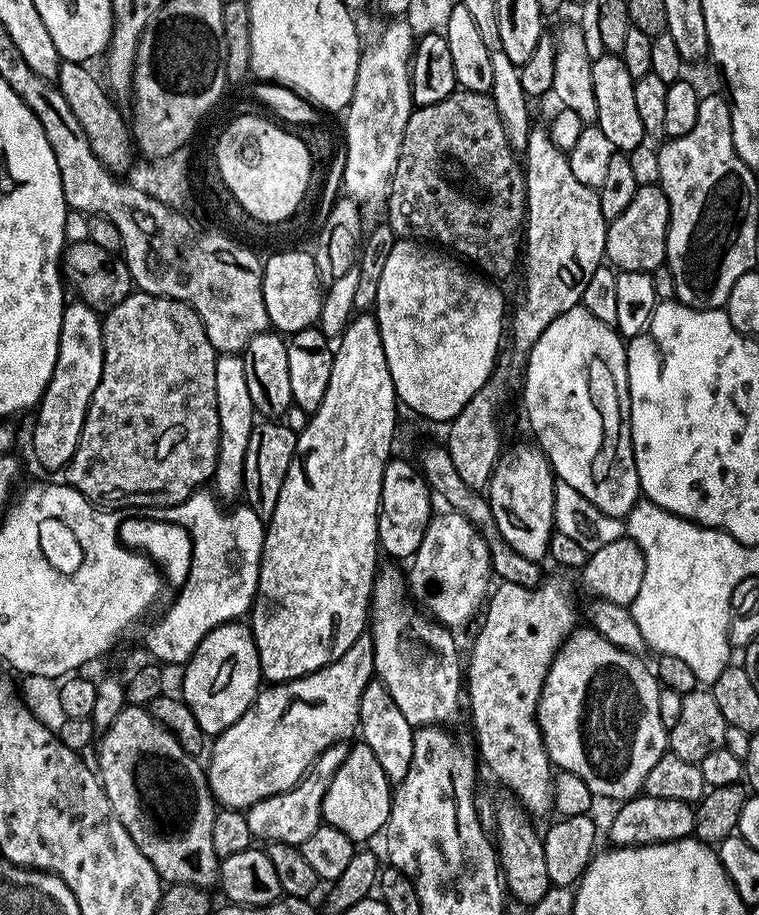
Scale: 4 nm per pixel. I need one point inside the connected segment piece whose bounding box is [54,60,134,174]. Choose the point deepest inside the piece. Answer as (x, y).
(108, 132)

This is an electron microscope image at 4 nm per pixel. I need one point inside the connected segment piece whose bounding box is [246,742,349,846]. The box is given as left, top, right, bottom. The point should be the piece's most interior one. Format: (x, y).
(290, 817)

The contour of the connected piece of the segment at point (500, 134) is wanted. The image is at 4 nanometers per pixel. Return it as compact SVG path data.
M457 90L442 98L442 102L434 102L434 106L422 106L412 111L406 122L386 201L386 223L395 230L397 237L445 244L440 246L453 248L448 250L457 257L473 260L468 261L473 265L481 264L489 277L508 276L516 264L518 268L522 256L525 211L524 169L506 138L502 118L498 118L498 110L489 93Z

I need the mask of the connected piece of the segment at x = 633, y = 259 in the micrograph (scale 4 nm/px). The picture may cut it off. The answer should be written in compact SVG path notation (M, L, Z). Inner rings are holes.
M659 184L637 187L630 206L626 206L626 210L618 214L618 218L608 221L604 251L607 263L622 272L638 270L652 273L655 268L665 267L668 259L669 222L670 206Z

